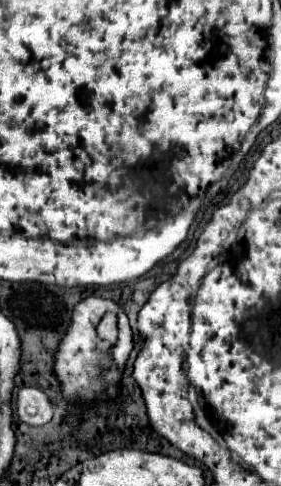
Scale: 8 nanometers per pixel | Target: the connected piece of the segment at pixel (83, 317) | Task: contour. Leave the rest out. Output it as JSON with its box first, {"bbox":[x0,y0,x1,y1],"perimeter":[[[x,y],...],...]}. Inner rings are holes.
{"bbox":[55,297,133,401],"perimeter":[[[87,297],[83,299],[75,311],[73,311],[73,321],[71,327],[67,329],[65,339],[59,345],[59,353],[57,353],[57,361],[55,361],[55,373],[57,379],[63,385],[63,395],[67,399],[73,397],[81,397],[83,401],[95,401],[95,397],[103,397],[103,391],[107,389],[107,377],[109,371],[123,371],[125,363],[129,359],[129,353],[133,351],[133,339],[131,339],[131,327],[129,327],[129,319],[125,315],[125,311],[111,299],[103,299],[103,297]],[[107,311],[115,311],[119,317],[119,339],[113,347],[103,349],[101,339],[97,337],[97,323],[103,319],[103,315]]]}

